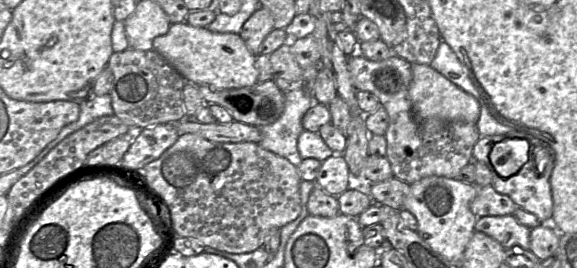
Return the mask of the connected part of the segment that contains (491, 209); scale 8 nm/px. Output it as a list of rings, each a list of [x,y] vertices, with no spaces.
[[[491,185],[478,187],[478,193],[470,204],[477,217],[512,215],[518,205],[505,194],[498,193]]]

